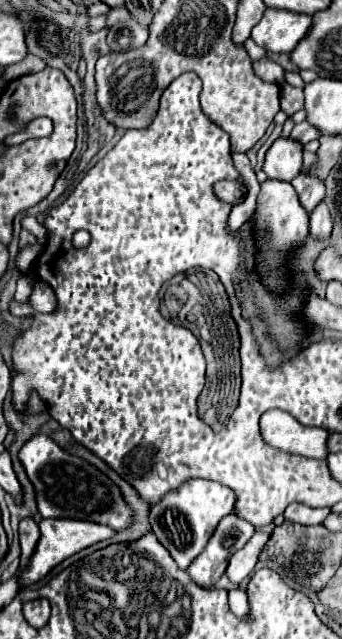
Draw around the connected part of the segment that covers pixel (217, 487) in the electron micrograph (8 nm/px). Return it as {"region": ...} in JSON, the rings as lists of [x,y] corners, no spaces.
{"region":[[[190,478],[188,482],[180,484],[180,488],[172,490],[172,494],[164,494],[162,500],[148,510],[148,524],[158,540],[166,546],[172,554],[180,570],[186,570],[190,562],[204,550],[208,538],[212,536],[216,524],[230,512],[234,512],[236,494],[220,482]]]}

